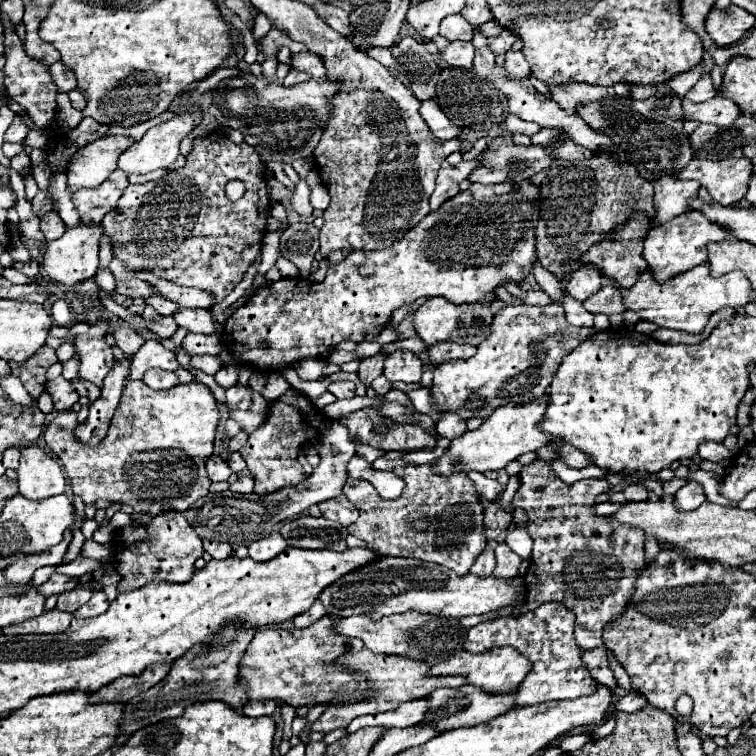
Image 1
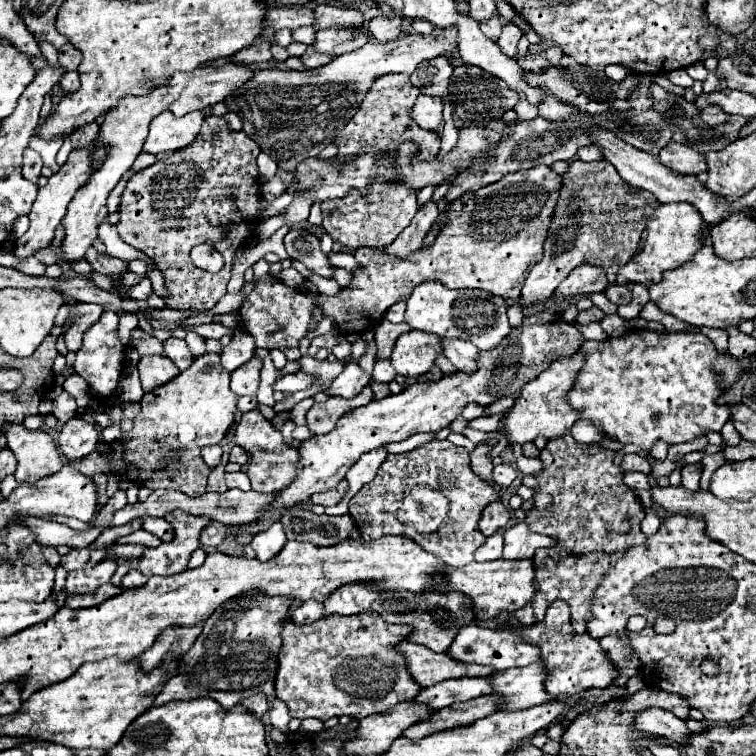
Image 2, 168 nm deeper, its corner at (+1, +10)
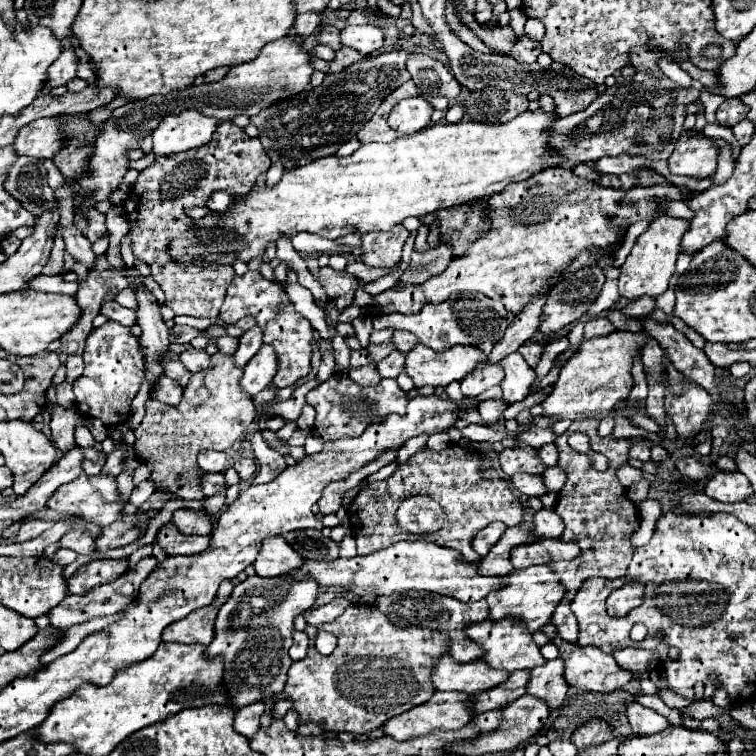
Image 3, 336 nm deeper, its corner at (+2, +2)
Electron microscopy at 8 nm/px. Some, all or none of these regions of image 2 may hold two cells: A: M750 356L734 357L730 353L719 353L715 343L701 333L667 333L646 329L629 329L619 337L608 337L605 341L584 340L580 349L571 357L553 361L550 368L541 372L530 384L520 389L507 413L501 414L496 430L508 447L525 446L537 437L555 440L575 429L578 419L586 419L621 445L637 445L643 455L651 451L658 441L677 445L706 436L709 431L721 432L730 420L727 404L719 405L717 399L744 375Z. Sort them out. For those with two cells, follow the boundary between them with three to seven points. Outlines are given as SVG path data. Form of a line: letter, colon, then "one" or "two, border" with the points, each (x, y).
A: two, border (579, 350), (583, 358), (582, 365), (565, 395), (566, 402), (577, 413), (578, 418)

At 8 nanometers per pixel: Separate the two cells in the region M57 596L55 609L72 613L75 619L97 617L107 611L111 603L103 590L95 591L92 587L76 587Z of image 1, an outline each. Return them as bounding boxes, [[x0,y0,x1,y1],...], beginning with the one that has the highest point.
[[55,587,94,613],[72,590,111,619]]

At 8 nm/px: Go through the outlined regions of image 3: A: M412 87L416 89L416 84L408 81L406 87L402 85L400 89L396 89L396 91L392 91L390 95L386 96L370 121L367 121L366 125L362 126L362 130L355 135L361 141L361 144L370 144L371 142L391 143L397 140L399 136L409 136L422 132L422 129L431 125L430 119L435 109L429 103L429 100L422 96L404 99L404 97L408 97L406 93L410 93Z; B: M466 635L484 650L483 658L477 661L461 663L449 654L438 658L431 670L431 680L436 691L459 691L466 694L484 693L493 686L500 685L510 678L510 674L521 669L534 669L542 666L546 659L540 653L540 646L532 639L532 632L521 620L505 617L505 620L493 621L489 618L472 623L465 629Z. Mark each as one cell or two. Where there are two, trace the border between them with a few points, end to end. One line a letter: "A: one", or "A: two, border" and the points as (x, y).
A: two, border (403, 99), (391, 109), (387, 116), (388, 125), (399, 135)
B: two, border (482, 659), (491, 667), (501, 668), (509, 674)

